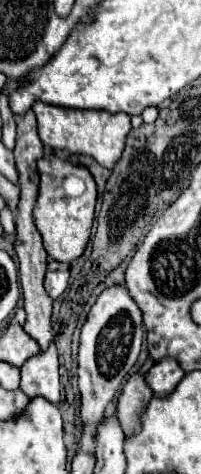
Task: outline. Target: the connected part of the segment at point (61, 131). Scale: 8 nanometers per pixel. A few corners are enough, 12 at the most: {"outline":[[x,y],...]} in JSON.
{"outline":[[36,103],[52,151],[90,155],[114,169],[130,115]]}

